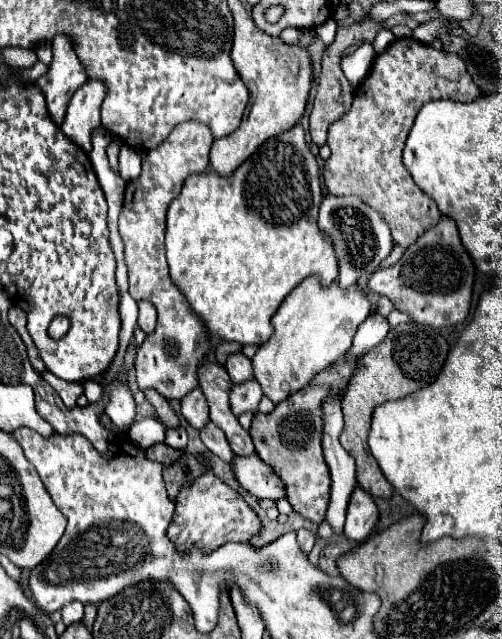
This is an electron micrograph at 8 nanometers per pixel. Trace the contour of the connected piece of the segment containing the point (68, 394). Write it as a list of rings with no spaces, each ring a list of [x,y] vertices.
[[[43,372],[41,376],[55,388],[55,392],[61,396],[61,400],[63,400],[63,404],[65,404],[67,408],[73,408],[73,406],[75,406],[75,400],[83,394],[83,384],[85,384],[85,382],[69,384],[69,382],[53,376],[51,372]]]

